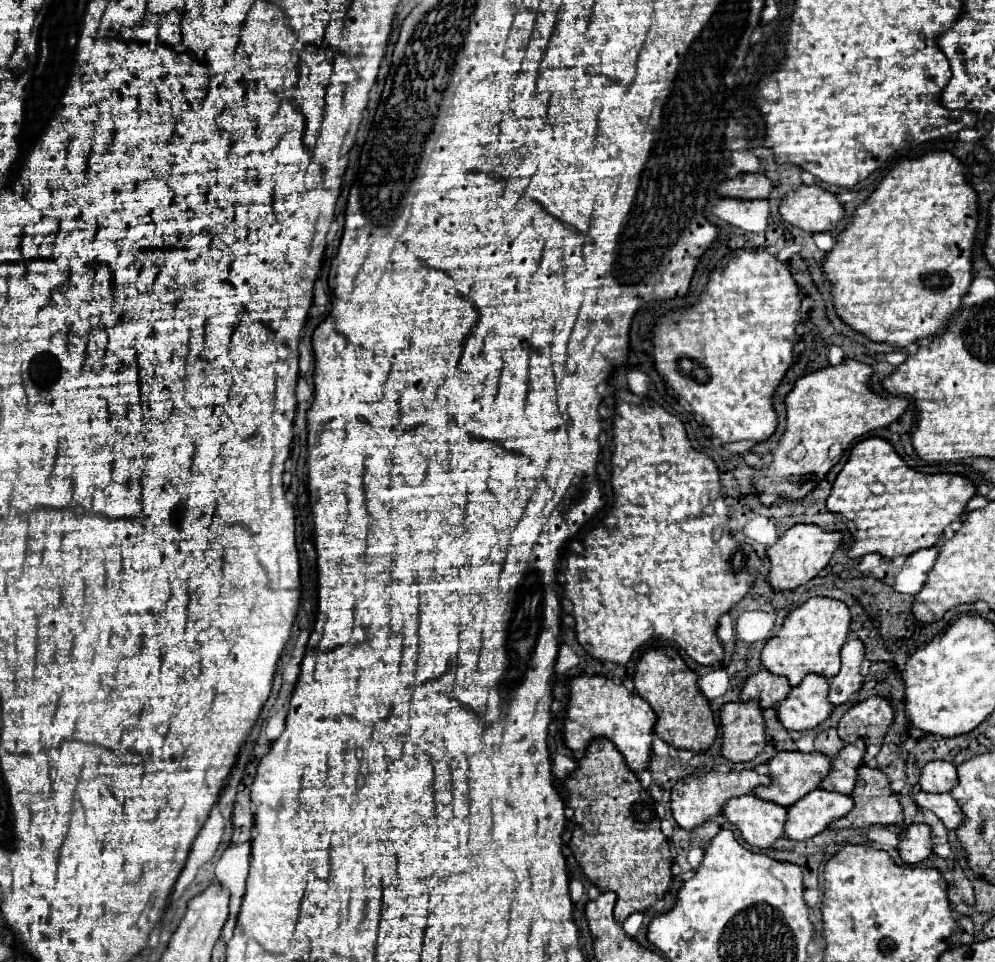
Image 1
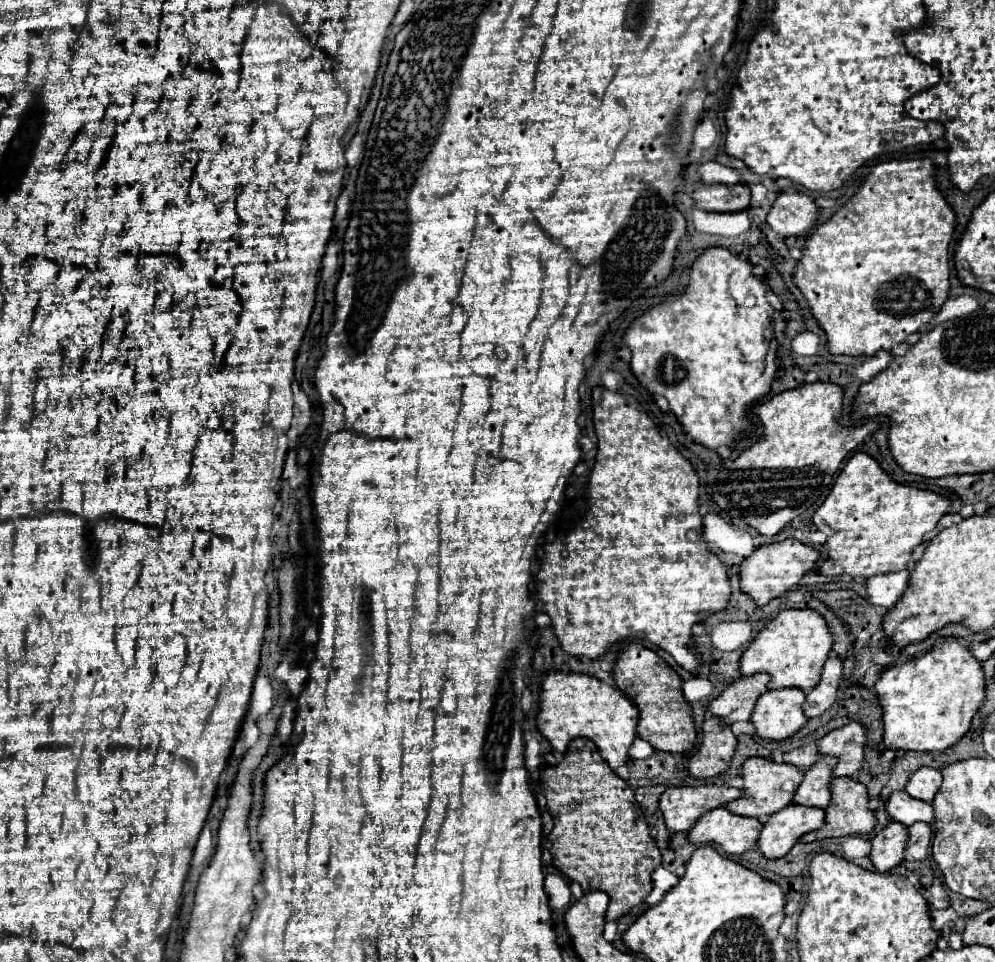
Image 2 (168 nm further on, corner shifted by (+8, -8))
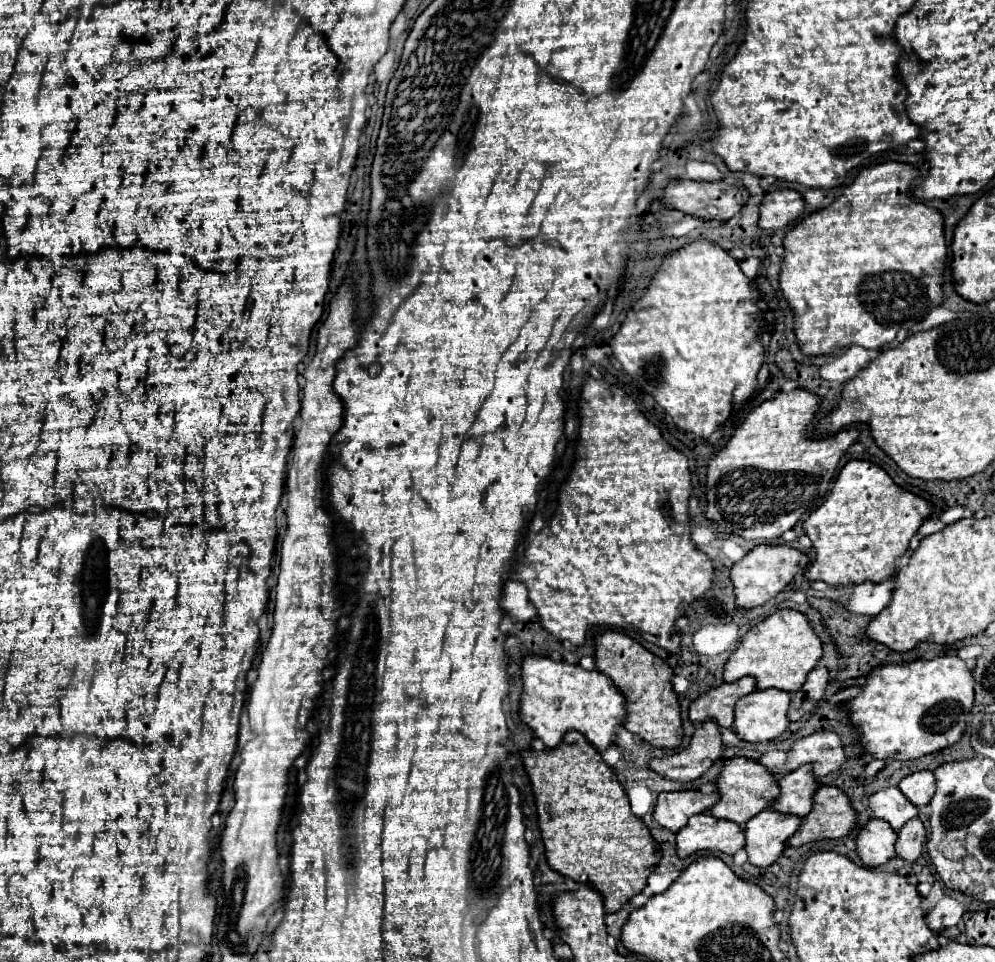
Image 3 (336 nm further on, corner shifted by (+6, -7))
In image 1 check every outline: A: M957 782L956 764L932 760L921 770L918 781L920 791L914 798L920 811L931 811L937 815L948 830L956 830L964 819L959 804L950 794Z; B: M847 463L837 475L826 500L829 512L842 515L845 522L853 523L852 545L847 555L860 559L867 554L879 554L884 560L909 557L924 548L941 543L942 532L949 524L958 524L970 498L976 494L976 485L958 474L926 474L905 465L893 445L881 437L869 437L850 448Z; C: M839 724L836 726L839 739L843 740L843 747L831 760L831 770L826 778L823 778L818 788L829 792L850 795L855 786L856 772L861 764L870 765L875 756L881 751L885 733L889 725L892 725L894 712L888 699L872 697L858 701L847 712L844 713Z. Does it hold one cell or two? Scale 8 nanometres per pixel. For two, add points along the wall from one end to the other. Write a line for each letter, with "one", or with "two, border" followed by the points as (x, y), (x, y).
A: two, border (920, 791), (935, 792), (949, 793)
B: one
C: two, border (844, 743), (853, 742), (858, 738), (864, 741), (865, 751), (862, 755), (862, 762)

